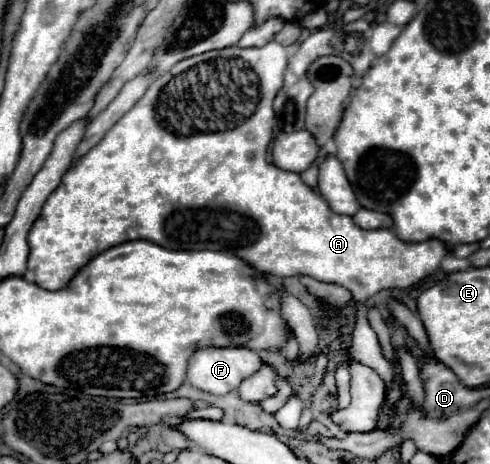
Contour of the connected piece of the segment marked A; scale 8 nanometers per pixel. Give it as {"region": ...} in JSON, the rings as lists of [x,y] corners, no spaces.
{"region":[[[270,41],[264,47],[250,47],[250,49],[240,49],[240,47],[226,47],[220,51],[208,51],[196,57],[188,57],[180,63],[176,63],[170,71],[160,73],[152,85],[148,87],[148,91],[144,93],[144,97],[104,135],[104,139],[94,145],[84,157],[80,157],[80,161],[66,171],[66,175],[62,177],[62,183],[58,185],[58,189],[48,197],[48,201],[42,207],[40,217],[34,221],[30,235],[28,235],[28,245],[30,245],[30,257],[28,257],[28,269],[34,271],[34,283],[40,285],[42,289],[62,289],[94,255],[110,249],[112,245],[120,245],[128,239],[148,239],[154,241],[162,247],[168,249],[194,249],[194,251],[204,251],[204,249],[212,249],[212,251],[226,251],[232,253],[236,257],[240,257],[244,263],[248,263],[250,267],[254,267],[258,273],[272,273],[276,277],[290,277],[290,275],[308,275],[316,281],[324,281],[324,283],[336,283],[336,285],[344,285],[348,291],[352,291],[354,299],[358,301],[358,323],[356,329],[352,333],[352,347],[350,347],[350,355],[344,363],[340,363],[336,367],[335,381],[338,394],[339,409],[346,408],[351,401],[350,395],[350,373],[348,373],[348,365],[350,361],[360,361],[362,365],[372,367],[376,373],[380,373],[380,377],[386,381],[386,391],[390,391],[392,385],[392,369],[388,365],[388,361],[382,355],[378,337],[374,333],[374,329],[370,327],[370,323],[366,321],[366,295],[374,295],[382,289],[406,289],[416,285],[418,281],[430,277],[432,273],[436,273],[440,269],[440,263],[446,255],[450,255],[450,247],[440,241],[440,239],[428,239],[422,243],[404,243],[400,241],[390,229],[374,229],[374,231],[366,231],[360,229],[358,225],[354,225],[352,217],[348,215],[338,215],[332,213],[332,209],[328,209],[328,203],[322,199],[320,193],[316,193],[314,189],[306,187],[300,179],[298,173],[290,173],[290,171],[282,171],[276,165],[266,161],[266,151],[270,145],[270,137],[272,137],[272,127],[274,127],[274,111],[272,111],[272,101],[276,97],[276,93],[282,87],[282,79],[284,79],[284,69],[286,69],[286,49],[276,43]]]}

